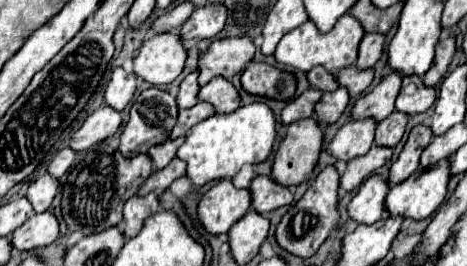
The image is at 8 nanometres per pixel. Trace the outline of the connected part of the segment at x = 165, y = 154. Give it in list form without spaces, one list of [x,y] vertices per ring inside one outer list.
[[[177,137],[177,139],[169,139],[169,141],[161,143],[161,145],[153,145],[149,149],[149,155],[151,155],[153,163],[155,163],[155,169],[167,167],[171,163],[171,159],[175,157],[179,145],[183,145],[183,141],[185,141],[185,137]]]

